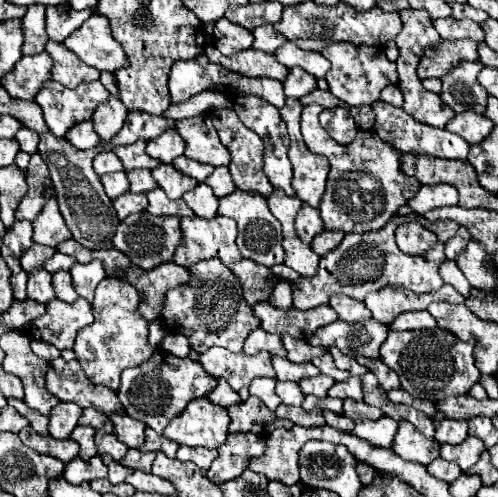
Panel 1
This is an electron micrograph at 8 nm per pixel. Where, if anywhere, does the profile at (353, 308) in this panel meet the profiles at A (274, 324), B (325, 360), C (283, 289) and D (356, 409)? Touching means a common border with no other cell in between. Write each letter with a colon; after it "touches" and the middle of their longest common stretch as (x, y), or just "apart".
A: touches (334, 310)
B: apart
C: apart
D: apart

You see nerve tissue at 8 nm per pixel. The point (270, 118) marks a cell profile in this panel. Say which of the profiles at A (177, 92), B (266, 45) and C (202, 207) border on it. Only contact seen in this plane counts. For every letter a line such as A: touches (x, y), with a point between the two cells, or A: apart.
A: touches (262, 99)
B: apart
C: apart

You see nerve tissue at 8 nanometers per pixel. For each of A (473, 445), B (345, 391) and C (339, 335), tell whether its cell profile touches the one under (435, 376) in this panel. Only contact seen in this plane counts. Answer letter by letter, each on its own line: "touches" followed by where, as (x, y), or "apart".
A: apart
B: apart
C: touches (381, 345)

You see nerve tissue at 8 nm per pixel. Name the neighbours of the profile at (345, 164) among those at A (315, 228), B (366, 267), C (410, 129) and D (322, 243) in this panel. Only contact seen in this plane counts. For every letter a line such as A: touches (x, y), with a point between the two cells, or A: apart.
A: touches (321, 217)
B: touches (371, 230)
C: touches (386, 142)
D: touches (335, 229)

